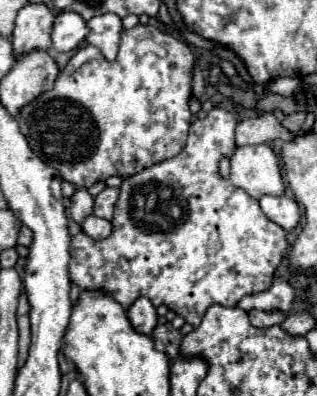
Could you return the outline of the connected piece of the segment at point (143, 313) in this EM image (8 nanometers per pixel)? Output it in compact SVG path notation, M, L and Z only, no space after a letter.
M139 297L127 311L131 325L135 327L137 333L143 335L151 335L153 329L157 327L157 311L153 307L153 303L145 297Z

